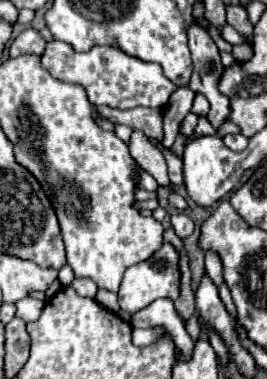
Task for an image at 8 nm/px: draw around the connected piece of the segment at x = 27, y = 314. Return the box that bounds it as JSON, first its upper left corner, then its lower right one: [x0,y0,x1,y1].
[16,297,40,321]

